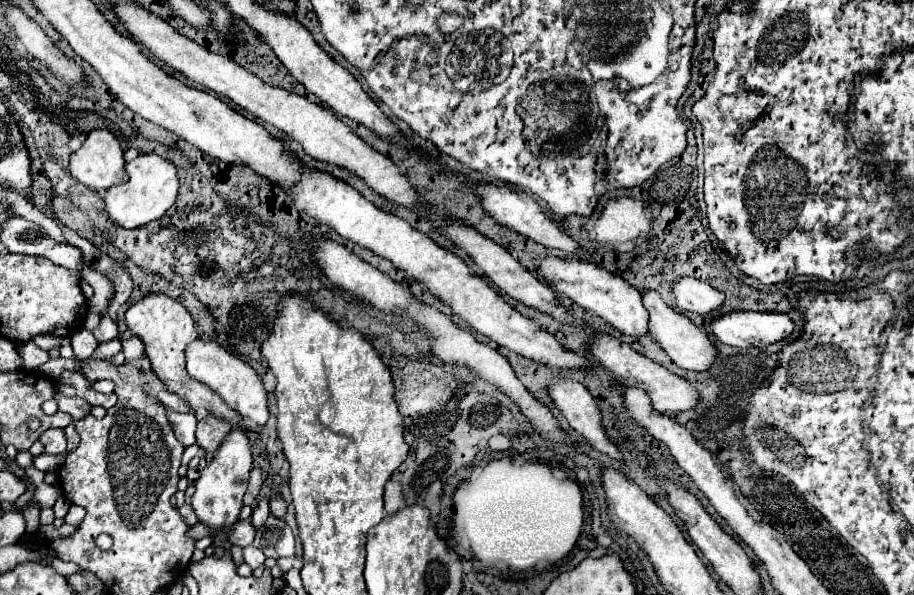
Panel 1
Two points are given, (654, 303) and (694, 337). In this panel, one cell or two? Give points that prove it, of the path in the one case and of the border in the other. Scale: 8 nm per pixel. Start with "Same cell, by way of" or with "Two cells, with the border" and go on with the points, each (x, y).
Same cell, by way of (669, 329)

